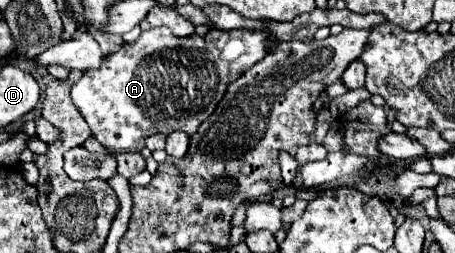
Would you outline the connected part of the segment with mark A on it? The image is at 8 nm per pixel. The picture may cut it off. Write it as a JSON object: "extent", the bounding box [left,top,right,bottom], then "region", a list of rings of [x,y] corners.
{"extent":[70,27,274,155],"region":[[[154,27],[142,31],[138,41],[124,43],[118,53],[106,55],[98,69],[84,71],[82,79],[72,87],[70,95],[90,125],[92,135],[100,141],[102,147],[108,149],[108,153],[116,155],[124,151],[140,151],[144,149],[144,139],[154,133],[168,135],[172,131],[184,131],[192,135],[200,123],[212,115],[218,101],[224,97],[226,87],[266,55],[268,39],[274,37],[264,29],[212,29],[206,37],[190,35],[180,39],[174,37],[166,27]]]}

